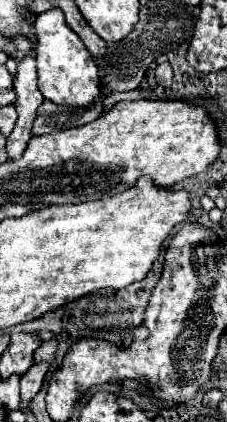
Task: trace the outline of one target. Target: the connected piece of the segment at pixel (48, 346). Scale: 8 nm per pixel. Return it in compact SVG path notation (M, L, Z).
M51 339L51 341L45 341L37 351L35 351L35 357L33 357L33 363L51 363L53 357L55 357L55 351L57 351L57 341Z

